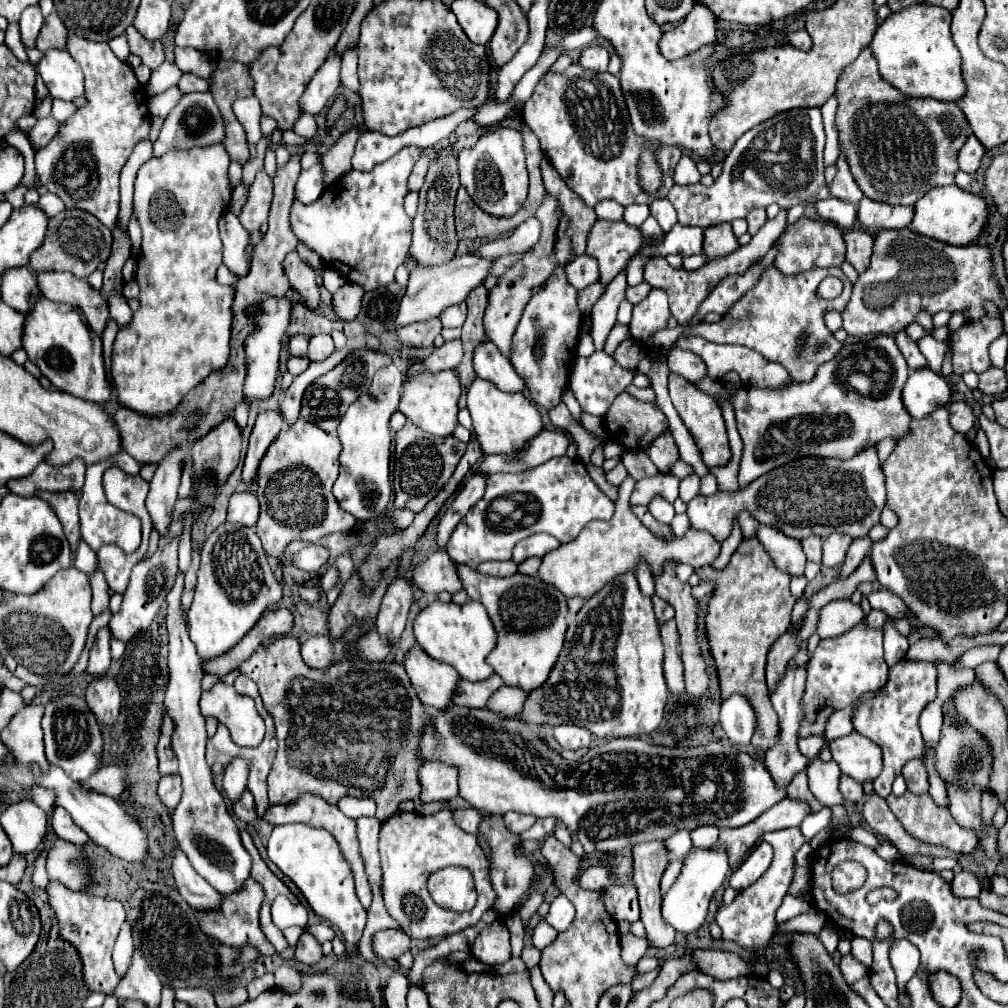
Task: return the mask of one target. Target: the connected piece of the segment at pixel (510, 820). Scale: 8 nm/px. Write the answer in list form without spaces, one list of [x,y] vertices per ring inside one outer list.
[[[507,812],[503,816],[503,820],[505,820],[505,826],[509,828],[509,832],[513,832],[513,834],[519,834],[523,830],[529,830],[535,824],[533,816],[517,816],[515,812]]]

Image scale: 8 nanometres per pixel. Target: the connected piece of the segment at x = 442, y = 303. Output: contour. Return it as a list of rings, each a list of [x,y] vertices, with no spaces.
[[[471,254],[455,256],[449,262],[435,264],[435,266],[413,264],[411,274],[409,274],[407,294],[403,296],[401,306],[399,306],[399,314],[395,318],[397,326],[405,326],[405,324],[411,324],[411,322],[421,322],[421,320],[435,318],[445,308],[467,300],[469,292],[483,282],[483,278],[487,276],[487,270],[489,270],[489,262],[481,260],[477,256],[471,256]]]

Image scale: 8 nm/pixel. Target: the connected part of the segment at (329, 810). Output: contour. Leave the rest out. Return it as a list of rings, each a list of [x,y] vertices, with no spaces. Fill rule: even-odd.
[[[311,792],[301,794],[297,800],[289,802],[289,804],[269,804],[269,808],[267,808],[267,812],[265,812],[265,820],[267,820],[269,824],[273,824],[273,826],[289,824],[289,822],[303,822],[303,824],[309,824],[309,826],[317,826],[317,828],[329,830],[329,832],[337,838],[337,842],[339,842],[339,846],[341,846],[341,850],[343,850],[343,856],[347,858],[347,862],[349,862],[349,866],[351,866],[351,870],[353,870],[353,874],[355,874],[355,888],[357,888],[357,896],[359,896],[361,904],[363,904],[365,908],[371,906],[373,894],[371,894],[371,886],[369,886],[369,880],[367,880],[367,874],[365,874],[363,858],[361,858],[361,854],[359,854],[359,840],[357,840],[357,832],[355,832],[355,820],[347,818],[337,806],[325,802],[319,794],[311,794]]]

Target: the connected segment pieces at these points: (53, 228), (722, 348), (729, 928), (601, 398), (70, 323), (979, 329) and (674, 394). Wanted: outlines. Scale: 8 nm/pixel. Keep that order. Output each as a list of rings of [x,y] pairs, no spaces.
[[[67,208],[57,216],[49,218],[47,234],[43,244],[29,256],[29,266],[35,272],[71,272],[77,278],[87,278],[97,270],[101,262],[109,258],[109,228],[105,228],[95,216],[89,212],[81,212],[77,208]]]
[[[689,338],[689,340],[677,340],[679,348],[685,348],[685,350],[691,350],[695,354],[699,354],[705,364],[707,364],[707,374],[713,376],[713,380],[719,380],[723,374],[727,372],[737,372],[739,378],[749,384],[749,386],[759,386],[759,388],[779,388],[781,384],[787,384],[791,382],[789,380],[789,374],[785,374],[785,368],[781,368],[779,364],[773,364],[769,360],[765,360],[761,354],[745,348],[745,346],[735,346],[735,344],[709,344],[707,340],[701,340],[701,338]]]
[[[785,828],[785,830],[769,832],[769,834],[763,836],[763,840],[769,842],[773,846],[773,850],[775,850],[771,866],[767,868],[767,872],[753,886],[741,890],[731,904],[721,906],[717,910],[717,916],[715,916],[715,922],[721,926],[725,940],[739,942],[743,948],[753,948],[755,952],[763,952],[767,940],[771,940],[771,936],[773,936],[773,932],[777,928],[775,912],[777,912],[783,896],[789,890],[789,884],[791,884],[791,878],[793,878],[795,852],[805,842],[805,838],[801,836],[799,828]]]
[[[595,350],[589,358],[577,358],[571,378],[569,378],[569,386],[577,398],[577,402],[581,404],[583,412],[595,414],[595,416],[605,416],[605,412],[609,410],[609,406],[613,404],[613,400],[631,384],[635,372],[629,372],[621,366],[617,366],[617,362],[605,352],[605,350]]]
[[[41,300],[27,316],[23,348],[29,354],[29,360],[51,380],[53,388],[99,404],[105,404],[111,398],[111,382],[105,374],[101,338],[93,330],[89,332],[73,306]]]
[[[985,318],[977,324],[965,324],[951,336],[953,374],[961,376],[969,370],[981,374],[991,368],[989,344],[1003,334],[1001,318]]]
[[[669,374],[669,394],[671,394],[673,406],[677,408],[681,420],[685,422],[687,430],[691,432],[695,444],[701,450],[701,458],[703,458],[705,466],[709,466],[709,468],[725,466],[731,460],[731,450],[729,450],[729,438],[727,438],[725,420],[723,420],[719,404],[711,396],[697,392],[697,388],[693,388],[693,384],[689,384],[685,378],[673,376],[673,374]]]

